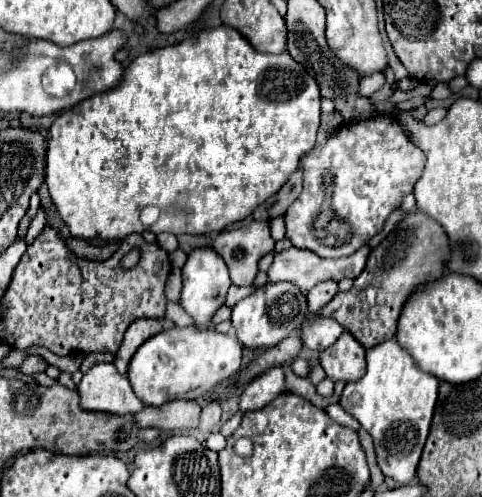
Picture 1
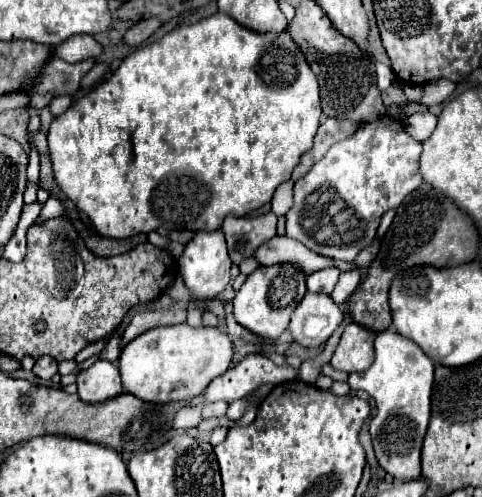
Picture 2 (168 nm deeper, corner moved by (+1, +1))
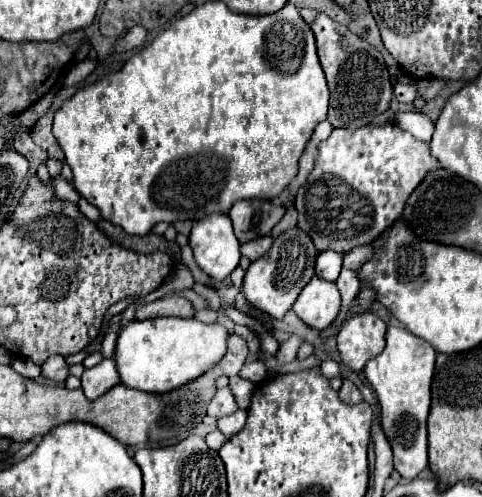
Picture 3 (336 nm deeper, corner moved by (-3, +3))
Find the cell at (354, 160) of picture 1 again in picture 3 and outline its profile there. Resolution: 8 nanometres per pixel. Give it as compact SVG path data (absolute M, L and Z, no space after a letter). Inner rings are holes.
M393 122L385 126L365 126L357 130L333 128L331 136L319 144L315 166L307 176L307 182L297 192L295 208L299 212L299 228L311 236L317 252L335 250L337 254L347 254L357 246L371 244L401 216L403 204L409 194L431 170L437 168L439 164L431 156L429 144L413 138L409 132L401 130Z

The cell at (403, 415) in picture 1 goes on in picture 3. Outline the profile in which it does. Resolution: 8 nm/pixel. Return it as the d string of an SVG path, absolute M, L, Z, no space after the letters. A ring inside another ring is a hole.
M389 326L385 350L363 368L367 382L375 388L381 406L381 428L391 444L395 470L407 478L417 478L427 468L427 416L431 404L431 382L435 372L435 350L409 330Z

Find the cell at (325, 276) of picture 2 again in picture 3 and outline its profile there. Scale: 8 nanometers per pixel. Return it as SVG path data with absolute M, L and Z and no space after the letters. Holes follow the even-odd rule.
M321 252L315 264L315 276L325 278L327 282L335 282L341 272L343 256L337 252Z

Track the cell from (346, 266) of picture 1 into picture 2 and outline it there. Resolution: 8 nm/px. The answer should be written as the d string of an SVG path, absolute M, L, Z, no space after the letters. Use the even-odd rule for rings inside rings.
M273 236L269 242L261 244L253 256L257 258L257 262L261 266L283 264L283 262L297 264L305 270L305 274L317 272L317 270L327 268L327 266L337 266L341 272L355 268L353 262L335 262L333 258L313 254L311 250L305 250L305 246L301 246L301 242L297 242L289 236Z

